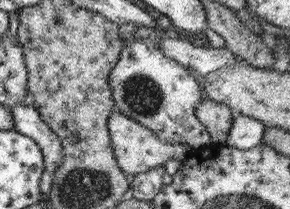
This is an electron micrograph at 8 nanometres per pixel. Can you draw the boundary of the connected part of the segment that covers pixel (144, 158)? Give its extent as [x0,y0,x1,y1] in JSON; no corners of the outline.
[107,109,192,177]

